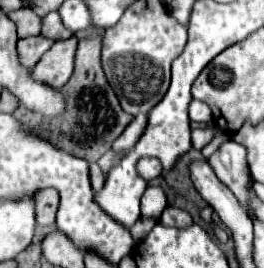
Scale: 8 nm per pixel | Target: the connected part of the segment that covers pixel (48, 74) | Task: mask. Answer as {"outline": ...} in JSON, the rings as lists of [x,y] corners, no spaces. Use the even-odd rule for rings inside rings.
{"outline":[[[75,37],[65,41],[55,41],[53,47],[31,69],[31,77],[35,81],[49,85],[51,89],[61,89],[73,73],[75,45],[77,45]]]}

